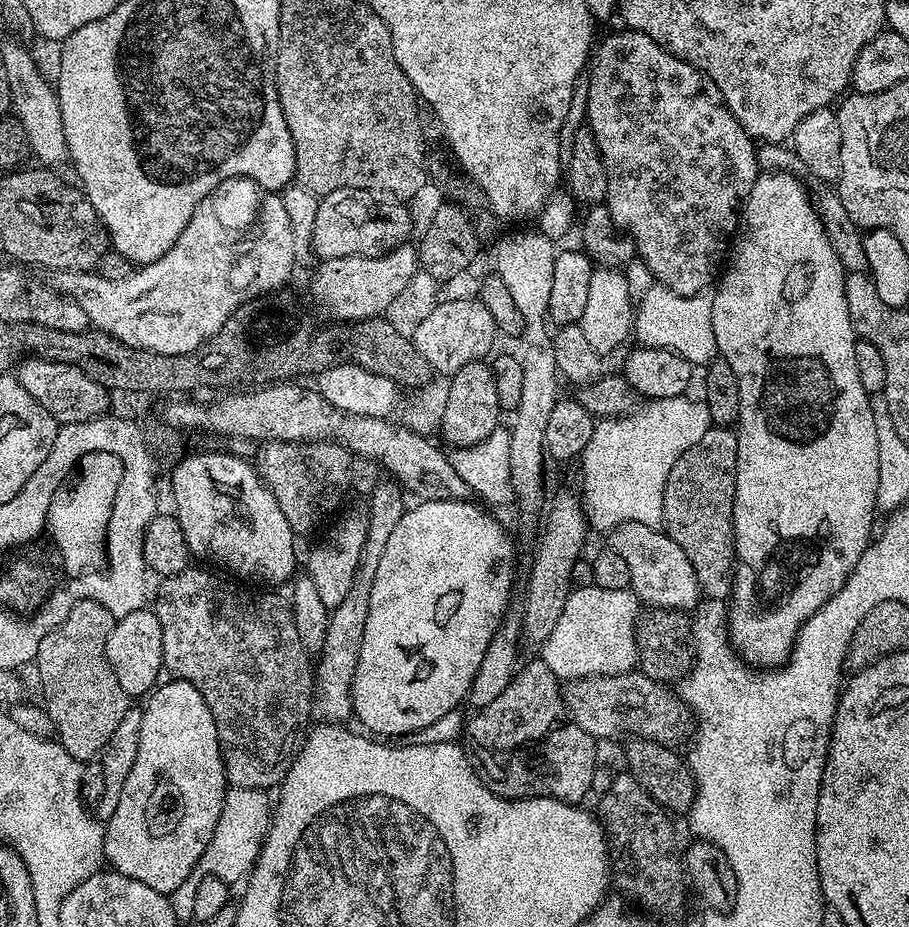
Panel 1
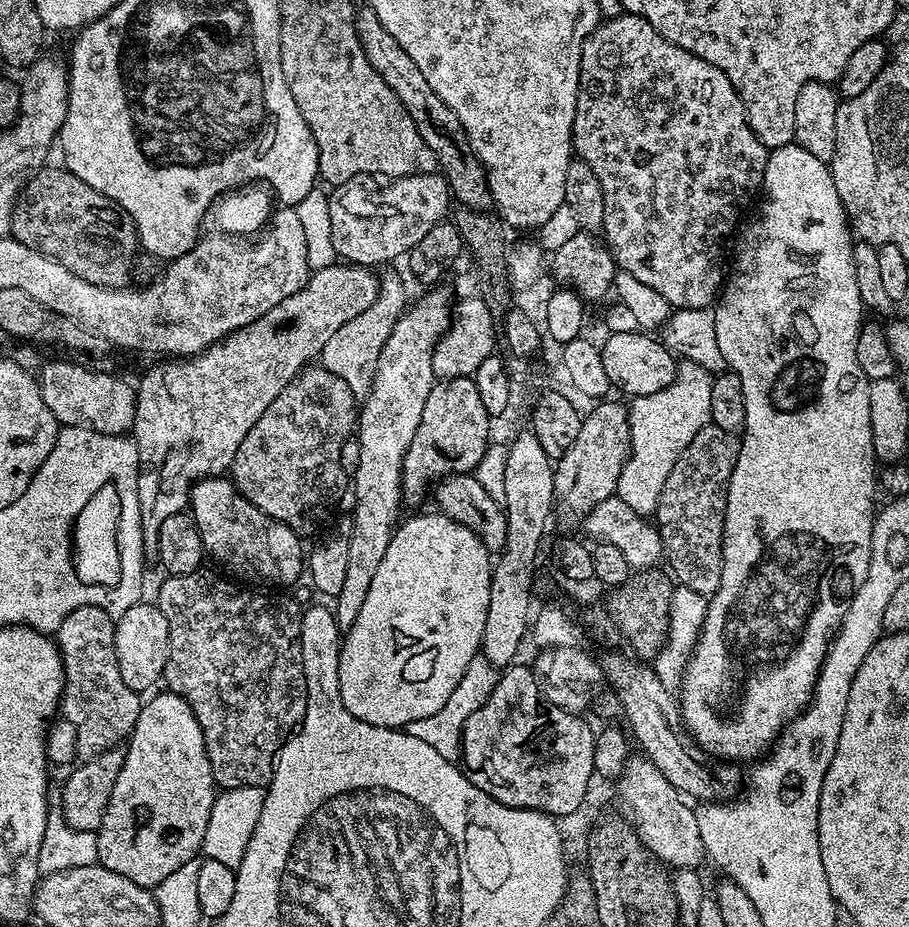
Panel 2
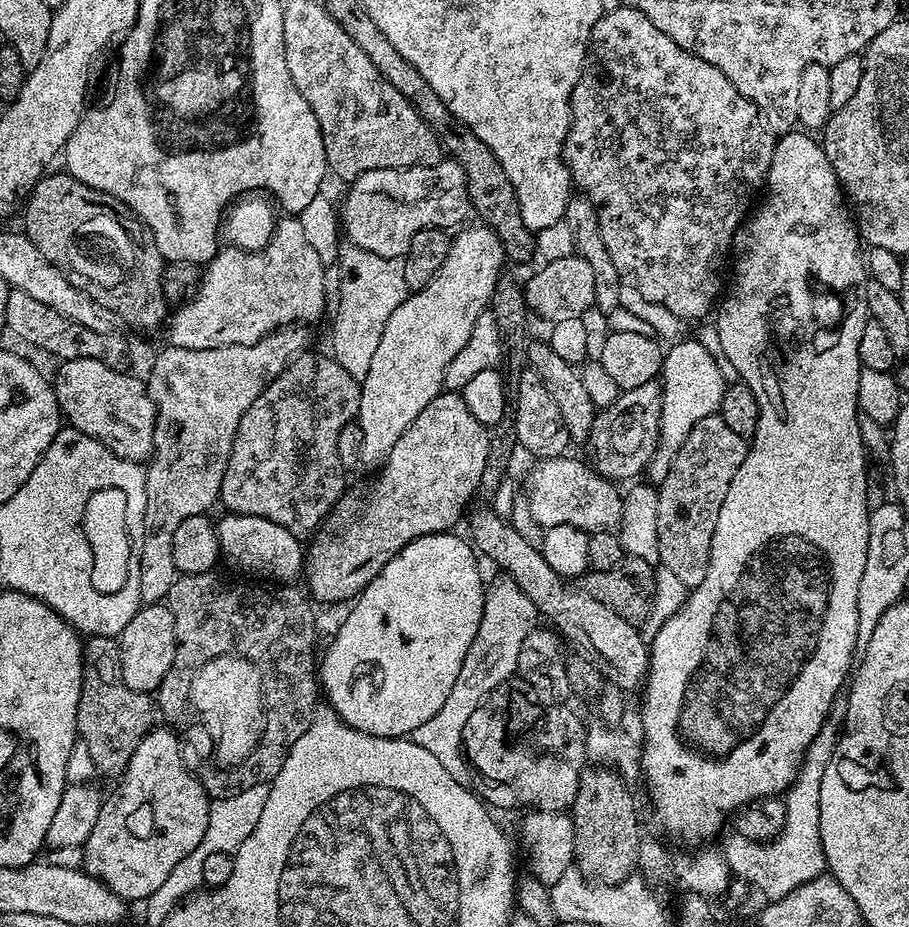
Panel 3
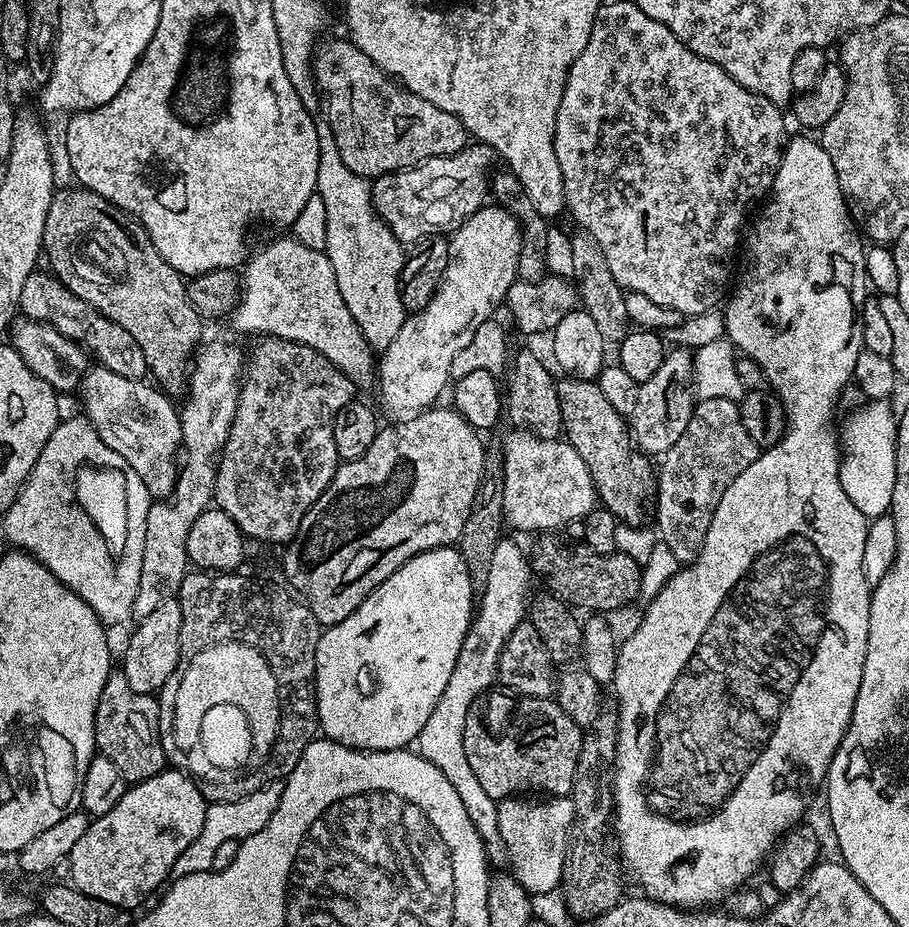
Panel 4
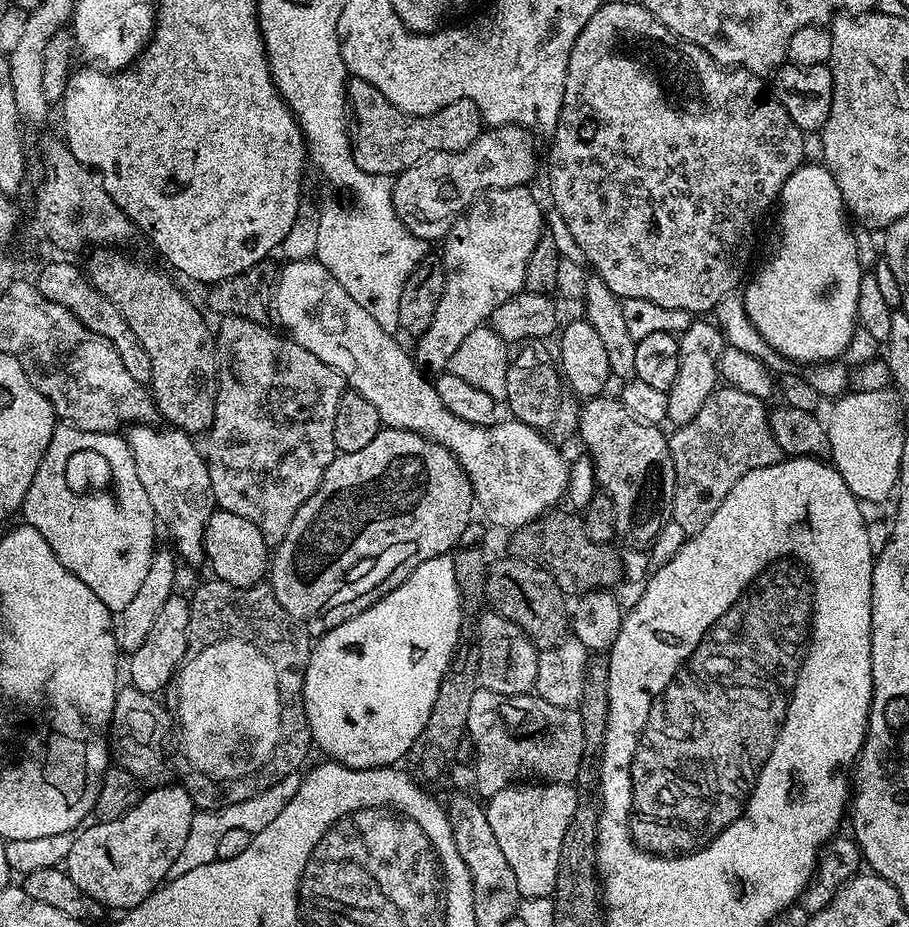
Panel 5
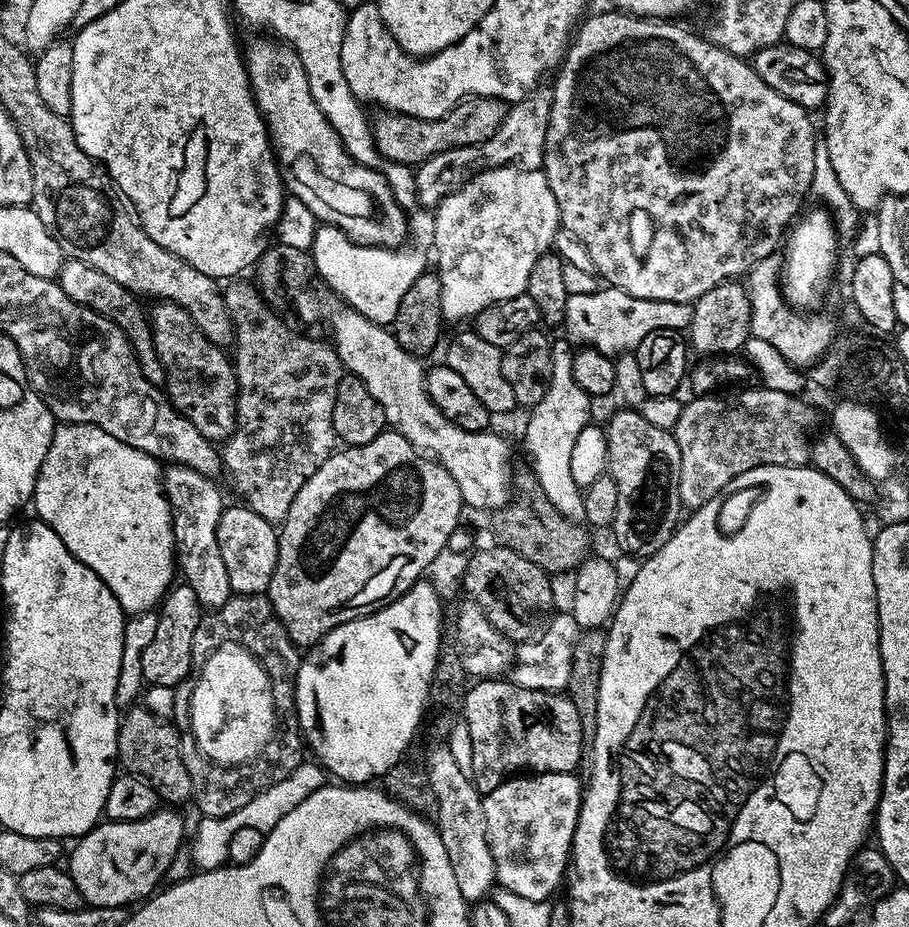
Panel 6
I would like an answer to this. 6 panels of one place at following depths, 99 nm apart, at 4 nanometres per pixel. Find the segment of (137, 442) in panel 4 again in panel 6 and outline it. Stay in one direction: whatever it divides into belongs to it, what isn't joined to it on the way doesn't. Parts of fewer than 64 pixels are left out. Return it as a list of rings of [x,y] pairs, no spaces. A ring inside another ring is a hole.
[[[180,464],[165,467],[162,472],[164,493],[168,496],[168,505],[172,511],[172,529],[176,539],[176,562],[183,583],[194,590],[201,609],[215,610],[234,595],[230,586],[230,574],[226,574],[226,562],[222,562],[222,550],[218,550],[218,522],[222,518],[226,501],[222,493],[216,489],[217,481],[211,476],[198,474],[198,470],[183,468]]]

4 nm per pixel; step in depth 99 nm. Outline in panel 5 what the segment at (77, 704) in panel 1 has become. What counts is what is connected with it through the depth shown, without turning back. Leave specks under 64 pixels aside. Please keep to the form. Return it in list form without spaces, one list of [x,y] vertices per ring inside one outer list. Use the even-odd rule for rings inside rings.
[[[131,686],[121,687],[117,691],[112,722],[108,726],[110,752],[115,763],[128,771],[141,785],[163,786],[169,783],[164,739],[168,736],[168,727],[172,728],[173,724],[168,709],[153,693],[143,692]]]

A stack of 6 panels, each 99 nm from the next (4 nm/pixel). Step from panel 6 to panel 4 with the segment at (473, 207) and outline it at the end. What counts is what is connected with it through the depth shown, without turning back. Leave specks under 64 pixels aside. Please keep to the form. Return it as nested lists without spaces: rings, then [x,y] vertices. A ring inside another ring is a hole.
[[[485,206],[456,226],[456,231],[451,233],[448,241],[448,265],[444,277],[440,279],[438,290],[434,298],[421,312],[411,313],[405,319],[402,330],[388,348],[383,349],[378,360],[378,384],[380,380],[380,404],[388,412],[393,412],[393,417],[407,418],[417,412],[423,412],[437,403],[440,395],[445,395],[452,375],[450,362],[459,354],[470,338],[474,338],[474,330],[482,326],[489,318],[495,317],[496,307],[503,305],[508,298],[510,286],[516,281],[518,270],[518,254],[522,250],[522,236],[520,223],[515,215],[503,206]]]

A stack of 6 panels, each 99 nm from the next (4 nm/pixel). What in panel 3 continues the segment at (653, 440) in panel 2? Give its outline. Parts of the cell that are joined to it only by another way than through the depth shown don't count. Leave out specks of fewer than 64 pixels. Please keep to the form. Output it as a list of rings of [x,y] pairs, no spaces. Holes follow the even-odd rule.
[[[685,338],[673,343],[663,353],[660,441],[646,469],[646,476],[653,480],[653,485],[659,486],[664,481],[672,459],[676,457],[682,442],[686,442],[686,434],[694,430],[696,423],[702,418],[719,413],[725,387],[726,381],[722,370],[718,370],[718,362],[714,362],[710,350],[706,350],[699,339]]]

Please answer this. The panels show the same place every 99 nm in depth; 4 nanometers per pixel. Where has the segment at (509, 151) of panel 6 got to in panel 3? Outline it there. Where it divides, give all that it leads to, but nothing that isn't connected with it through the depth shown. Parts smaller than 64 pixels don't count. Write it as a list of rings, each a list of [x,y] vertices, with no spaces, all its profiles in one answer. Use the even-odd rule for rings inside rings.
[[[451,158],[413,168],[366,170],[347,188],[344,205],[338,208],[339,223],[347,243],[387,260],[404,257],[414,234],[427,228],[455,229],[465,223],[464,215],[470,212],[466,174]]]

